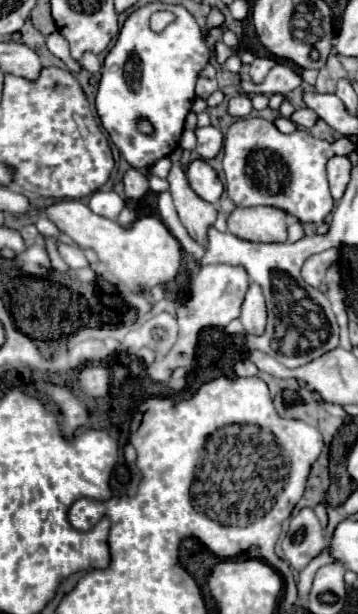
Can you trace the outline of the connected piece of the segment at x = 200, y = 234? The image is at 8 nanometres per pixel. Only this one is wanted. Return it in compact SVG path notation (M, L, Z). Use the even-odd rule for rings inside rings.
M176 150L170 160L172 160L172 170L168 174L170 182L170 194L174 198L176 212L188 230L188 234L198 242L198 244L208 244L208 228L216 222L218 208L206 200L202 200L194 190L188 186L186 174L180 168L180 154L182 150Z

